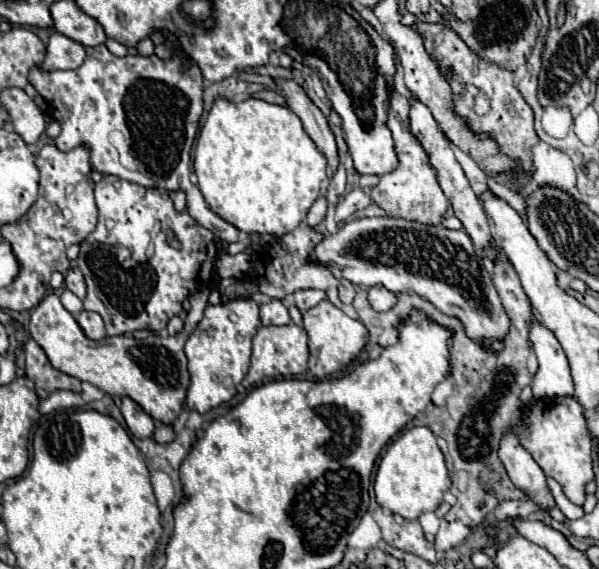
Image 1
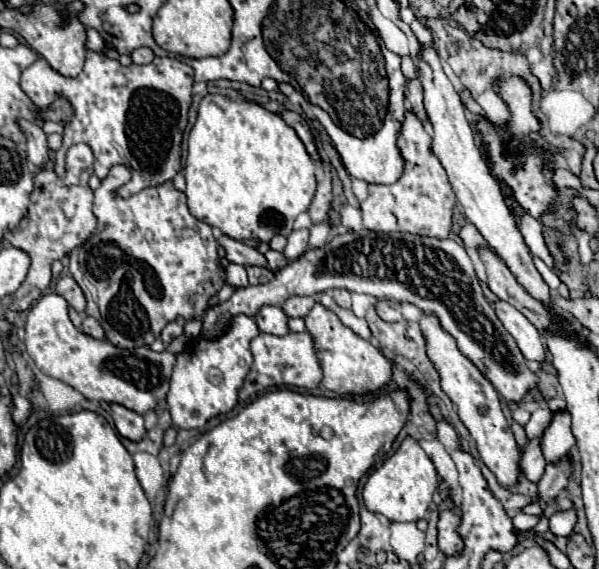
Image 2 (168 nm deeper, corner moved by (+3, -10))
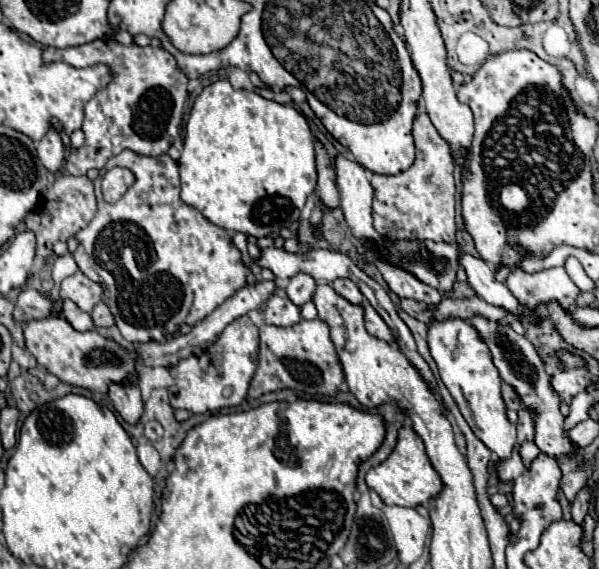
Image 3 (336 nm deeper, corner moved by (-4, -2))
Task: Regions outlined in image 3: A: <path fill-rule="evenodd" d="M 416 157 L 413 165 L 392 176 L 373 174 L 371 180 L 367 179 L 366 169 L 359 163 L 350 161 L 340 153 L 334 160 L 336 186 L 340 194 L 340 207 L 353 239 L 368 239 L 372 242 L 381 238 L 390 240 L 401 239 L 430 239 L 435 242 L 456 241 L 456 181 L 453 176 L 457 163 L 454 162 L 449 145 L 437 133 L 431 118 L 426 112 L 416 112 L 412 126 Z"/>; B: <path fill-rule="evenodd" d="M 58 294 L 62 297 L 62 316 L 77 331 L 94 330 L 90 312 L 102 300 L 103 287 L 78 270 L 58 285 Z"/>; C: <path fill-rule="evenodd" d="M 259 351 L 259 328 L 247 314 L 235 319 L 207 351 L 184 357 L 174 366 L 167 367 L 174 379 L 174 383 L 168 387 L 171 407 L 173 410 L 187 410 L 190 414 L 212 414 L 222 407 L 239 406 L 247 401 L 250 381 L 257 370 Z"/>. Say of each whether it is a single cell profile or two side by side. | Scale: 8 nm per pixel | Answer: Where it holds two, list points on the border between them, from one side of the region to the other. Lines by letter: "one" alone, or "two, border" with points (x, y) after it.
A: two, border (370, 181), (373, 190), (371, 199), (373, 228), (381, 237)
B: two, border (62, 301), (65, 298), (70, 298), (89, 313)
C: one

